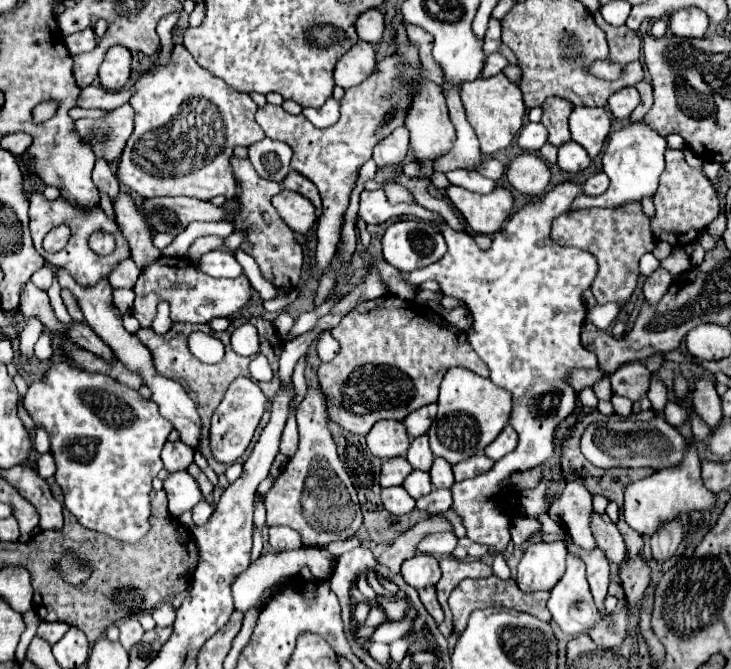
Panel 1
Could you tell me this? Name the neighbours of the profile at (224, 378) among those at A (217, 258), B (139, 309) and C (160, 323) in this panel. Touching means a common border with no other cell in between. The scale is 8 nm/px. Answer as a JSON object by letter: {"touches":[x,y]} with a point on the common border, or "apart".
{"A":"apart","B":{"touches":[190,323]},"C":{"touches":[160,333]}}

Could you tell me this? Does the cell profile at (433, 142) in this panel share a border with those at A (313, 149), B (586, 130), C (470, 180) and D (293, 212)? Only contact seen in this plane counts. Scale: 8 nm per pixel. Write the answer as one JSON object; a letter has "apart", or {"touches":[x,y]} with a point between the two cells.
{"A":{"touches":[407,112]},"B":"apart","C":"apart","D":"apart"}

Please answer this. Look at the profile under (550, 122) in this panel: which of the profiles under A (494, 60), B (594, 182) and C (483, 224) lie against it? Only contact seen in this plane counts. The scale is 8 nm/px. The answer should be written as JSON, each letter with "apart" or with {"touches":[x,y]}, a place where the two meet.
{"A":"apart","B":"apart","C":"apart"}

